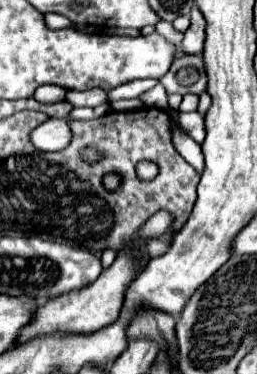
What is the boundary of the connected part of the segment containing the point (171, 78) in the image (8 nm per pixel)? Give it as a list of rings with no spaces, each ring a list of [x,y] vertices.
[[[189,55],[189,57],[179,57],[169,73],[165,77],[161,77],[161,85],[165,87],[167,93],[179,93],[179,95],[187,95],[187,93],[195,93],[201,95],[207,91],[207,73],[205,73],[205,65],[203,65],[203,55]]]

